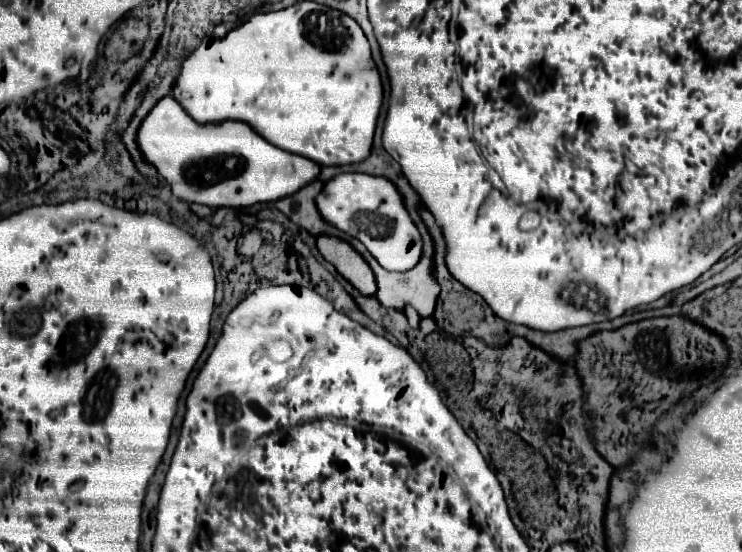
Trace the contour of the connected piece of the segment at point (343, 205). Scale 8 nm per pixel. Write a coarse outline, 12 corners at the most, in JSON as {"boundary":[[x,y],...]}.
{"boundary":[[343,172],[317,204],[385,270],[407,272],[421,234],[391,180]]}

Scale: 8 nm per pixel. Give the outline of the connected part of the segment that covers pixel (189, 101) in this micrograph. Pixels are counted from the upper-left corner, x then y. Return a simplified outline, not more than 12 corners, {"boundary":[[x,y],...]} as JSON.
{"boundary":[[317,2],[187,56],[173,98],[321,166],[369,158],[383,82]]}

